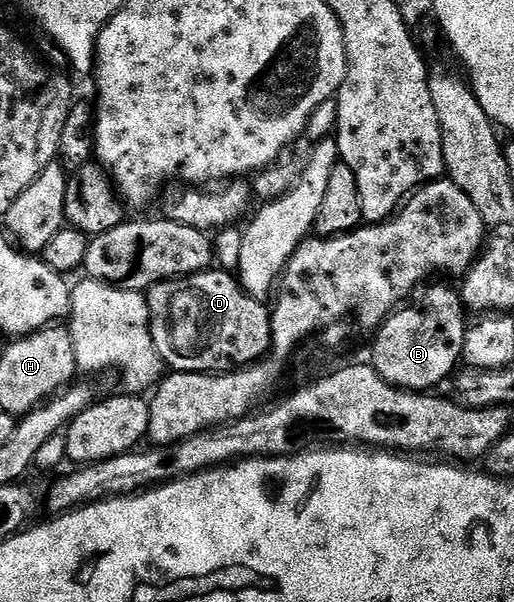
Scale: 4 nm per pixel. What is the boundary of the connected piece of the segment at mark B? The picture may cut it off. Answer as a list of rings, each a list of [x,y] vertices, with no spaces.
[[[443,283],[427,286],[420,286],[410,302],[392,311],[373,335],[371,366],[385,381],[405,391],[438,388],[435,386],[442,379],[448,380],[456,372],[463,357],[469,323],[463,320],[465,308],[460,292]]]

